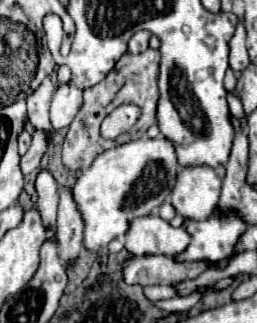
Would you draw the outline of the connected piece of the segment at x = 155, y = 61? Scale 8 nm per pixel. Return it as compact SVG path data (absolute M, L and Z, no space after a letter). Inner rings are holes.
M146 49L138 55L132 55L132 53L124 53L116 67L106 75L104 81L100 81L98 85L92 85L90 89L84 91L84 105L82 109L78 111L78 115L74 117L68 133L66 133L66 139L64 139L64 145L62 145L62 163L68 171L72 173L80 173L84 169L88 169L94 161L96 155L104 153L106 149L112 149L112 147L118 147L118 145L124 145L128 141L134 141L134 139L140 139L146 129L156 123L156 105L158 105L158 69L160 69L160 51L158 49ZM124 103L134 103L142 109L142 117L140 121L124 135L120 135L118 139L104 139L100 137L100 123L102 119L114 111L118 105L124 105Z

